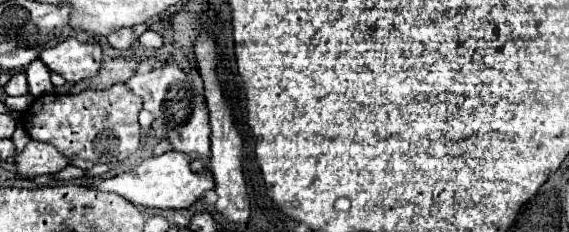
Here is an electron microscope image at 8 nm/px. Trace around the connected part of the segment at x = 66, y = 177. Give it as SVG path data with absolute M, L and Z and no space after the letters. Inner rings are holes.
M67 166L67 168L63 168L61 172L57 172L57 174L53 174L53 176L55 176L57 182L69 182L69 180L73 180L73 178L83 178L83 172L85 172L85 170L81 170L81 168Z

